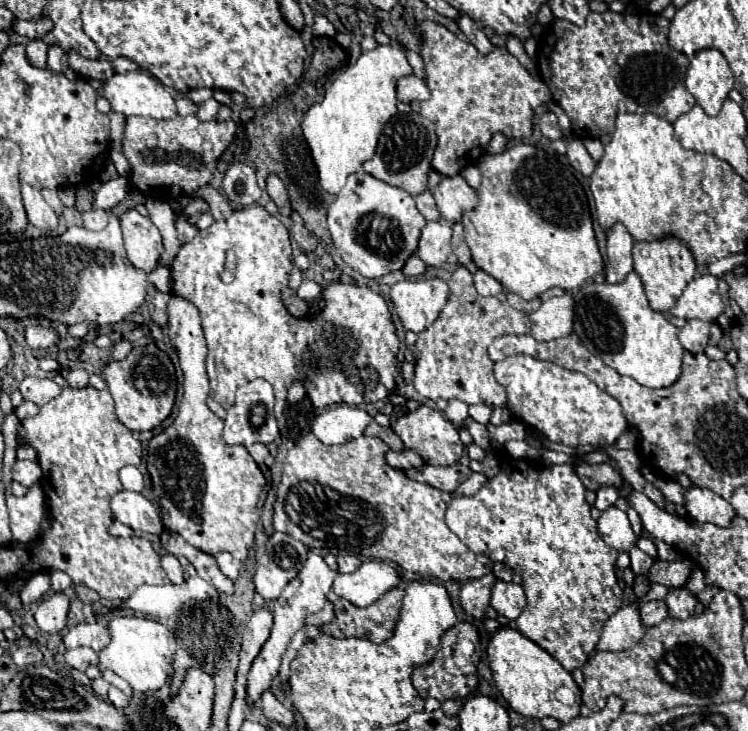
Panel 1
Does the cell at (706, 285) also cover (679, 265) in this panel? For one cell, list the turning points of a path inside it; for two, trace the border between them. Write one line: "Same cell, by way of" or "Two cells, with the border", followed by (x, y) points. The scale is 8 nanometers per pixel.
Two cells, with the border (668, 314), (676, 300), (684, 292), (684, 288), (699, 271)

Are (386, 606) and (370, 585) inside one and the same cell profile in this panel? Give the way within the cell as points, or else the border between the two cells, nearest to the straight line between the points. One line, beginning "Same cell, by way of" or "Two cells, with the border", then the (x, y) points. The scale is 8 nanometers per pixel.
Two cells, with the border (339, 597), (346, 598), (346, 600), (360, 608), (365, 608), (379, 600), (392, 588), (404, 584)

